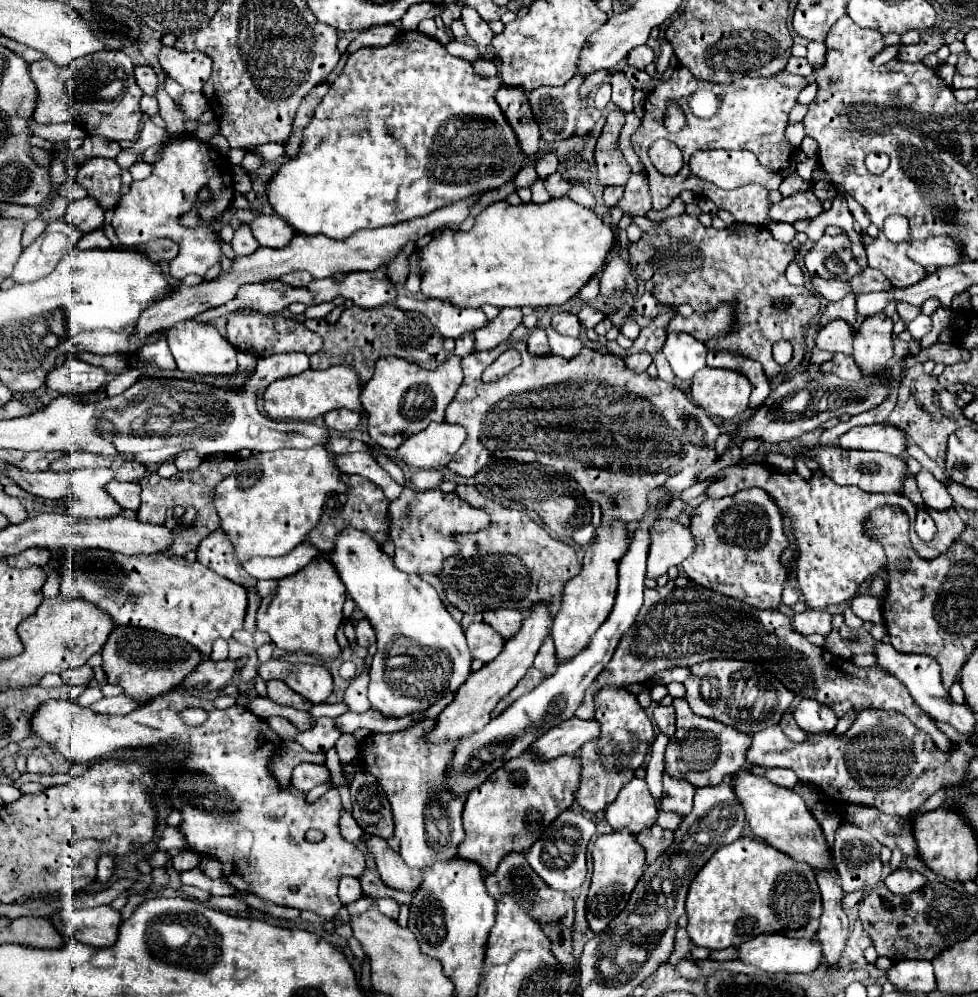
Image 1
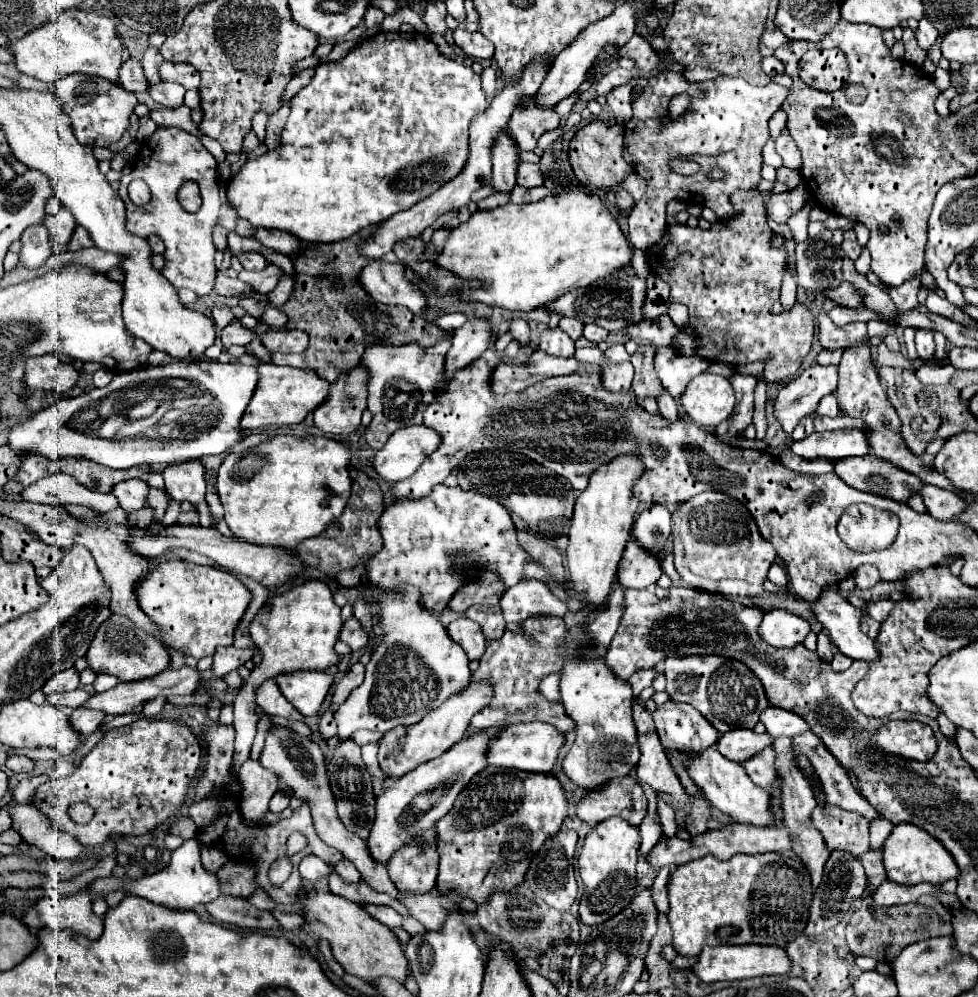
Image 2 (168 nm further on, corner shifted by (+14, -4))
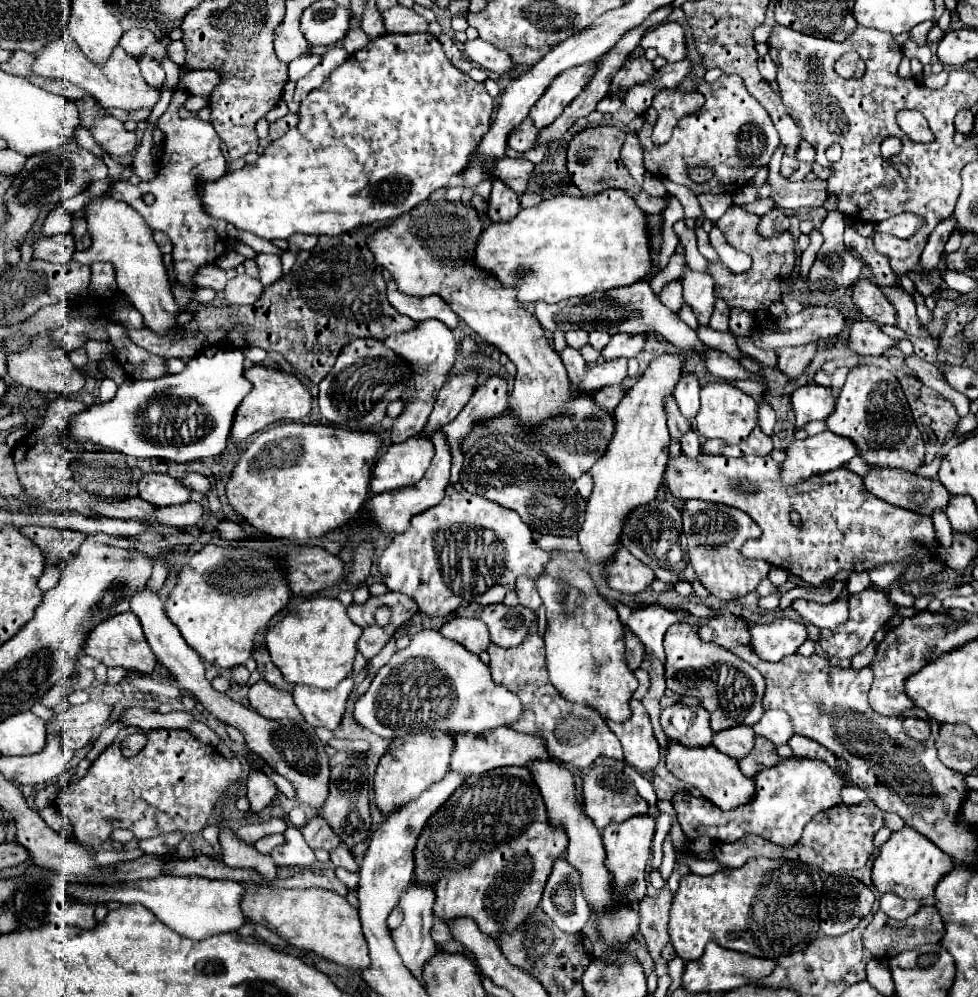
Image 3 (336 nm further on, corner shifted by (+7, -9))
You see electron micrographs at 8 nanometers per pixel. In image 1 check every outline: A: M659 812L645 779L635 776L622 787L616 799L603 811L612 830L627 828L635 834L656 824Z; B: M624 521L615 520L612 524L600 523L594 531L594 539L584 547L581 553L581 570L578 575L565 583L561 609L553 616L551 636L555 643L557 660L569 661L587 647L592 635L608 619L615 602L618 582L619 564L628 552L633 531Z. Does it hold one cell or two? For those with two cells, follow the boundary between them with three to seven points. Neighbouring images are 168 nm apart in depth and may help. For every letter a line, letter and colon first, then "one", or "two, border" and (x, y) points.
A: one
B: one

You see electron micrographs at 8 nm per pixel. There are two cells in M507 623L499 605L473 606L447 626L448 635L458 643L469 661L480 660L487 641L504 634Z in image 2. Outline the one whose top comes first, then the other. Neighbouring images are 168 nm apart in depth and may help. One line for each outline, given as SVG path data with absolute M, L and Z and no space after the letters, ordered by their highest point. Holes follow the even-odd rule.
M499 605L469 607L462 615L478 623L487 641L502 637L507 627Z
M460 615L447 626L447 631L450 638L462 647L469 661L480 660L483 657L487 639L478 623Z

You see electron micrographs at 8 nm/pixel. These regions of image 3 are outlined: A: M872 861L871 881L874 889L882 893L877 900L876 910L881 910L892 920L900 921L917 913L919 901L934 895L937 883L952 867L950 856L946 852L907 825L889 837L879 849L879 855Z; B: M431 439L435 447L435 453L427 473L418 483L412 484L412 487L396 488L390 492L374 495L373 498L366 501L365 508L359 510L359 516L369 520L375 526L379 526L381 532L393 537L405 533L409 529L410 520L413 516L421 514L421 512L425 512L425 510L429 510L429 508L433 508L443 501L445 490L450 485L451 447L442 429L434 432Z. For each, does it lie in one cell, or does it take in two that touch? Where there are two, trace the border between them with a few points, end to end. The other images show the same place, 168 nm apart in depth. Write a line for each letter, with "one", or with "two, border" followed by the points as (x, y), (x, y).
A: two, border (882, 894), (891, 892), (905, 899), (916, 899), (918, 901)
B: one

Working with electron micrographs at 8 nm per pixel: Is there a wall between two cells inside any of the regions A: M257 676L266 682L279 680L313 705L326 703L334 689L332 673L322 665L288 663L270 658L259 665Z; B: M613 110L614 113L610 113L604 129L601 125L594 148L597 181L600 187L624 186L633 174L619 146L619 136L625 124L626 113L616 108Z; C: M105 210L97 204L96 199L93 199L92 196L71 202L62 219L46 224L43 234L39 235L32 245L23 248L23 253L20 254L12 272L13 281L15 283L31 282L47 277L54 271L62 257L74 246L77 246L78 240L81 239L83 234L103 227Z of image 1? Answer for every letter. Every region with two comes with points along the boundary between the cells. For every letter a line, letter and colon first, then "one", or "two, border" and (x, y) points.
A: one
B: one
C: two, border (63, 218), (70, 226), (83, 233)

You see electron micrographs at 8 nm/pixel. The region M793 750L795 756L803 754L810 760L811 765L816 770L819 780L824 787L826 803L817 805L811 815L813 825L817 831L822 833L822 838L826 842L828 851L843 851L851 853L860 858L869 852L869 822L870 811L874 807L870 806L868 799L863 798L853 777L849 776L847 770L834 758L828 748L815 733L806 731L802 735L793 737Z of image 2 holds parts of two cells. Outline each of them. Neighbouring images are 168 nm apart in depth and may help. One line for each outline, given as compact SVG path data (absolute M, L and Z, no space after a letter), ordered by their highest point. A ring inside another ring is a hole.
M806 731L793 737L793 750L795 756L803 754L812 763L822 781L826 803L846 811L858 812L858 815L870 819L870 811L874 807L870 806L868 799L863 798L853 777L848 775L847 770L828 751L822 739L812 731Z
M824 803L814 808L811 818L817 831L822 833L828 851L843 851L857 858L869 852L869 822L865 816L858 815L858 812L846 811L834 804Z

